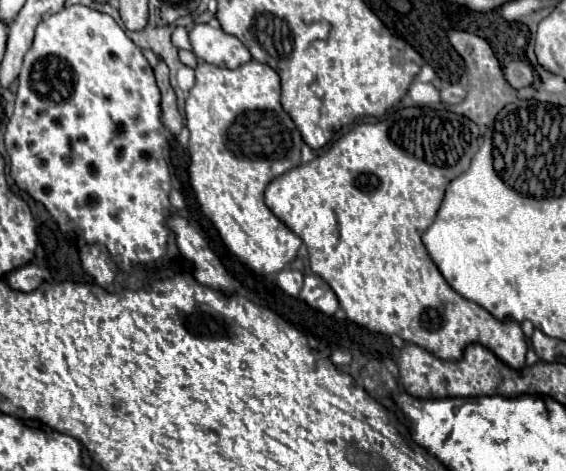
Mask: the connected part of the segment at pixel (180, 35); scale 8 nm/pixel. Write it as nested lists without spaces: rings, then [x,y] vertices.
[[[175,27],[175,31],[171,33],[171,41],[177,49],[191,49],[191,43],[189,43],[189,33],[185,27]]]

